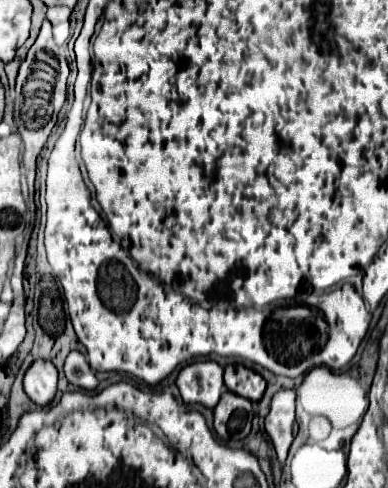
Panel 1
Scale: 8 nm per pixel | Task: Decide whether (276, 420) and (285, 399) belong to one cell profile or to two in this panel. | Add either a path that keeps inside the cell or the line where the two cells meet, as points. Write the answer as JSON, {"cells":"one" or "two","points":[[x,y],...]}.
{"cells":"one","points":[[275,410]]}

